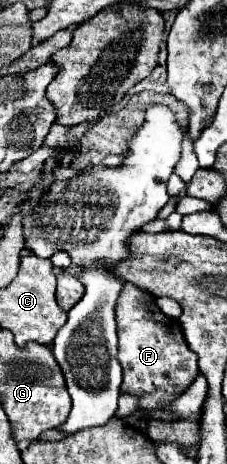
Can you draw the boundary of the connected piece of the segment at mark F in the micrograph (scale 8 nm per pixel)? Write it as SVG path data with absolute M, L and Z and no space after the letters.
M126 284L116 306L116 324L118 324L118 362L124 370L124 380L120 394L136 396L138 410L146 412L148 418L160 422L178 420L170 404L196 380L198 376L198 356L192 352L184 340L180 322L168 318L158 306L156 298L134 286Z

